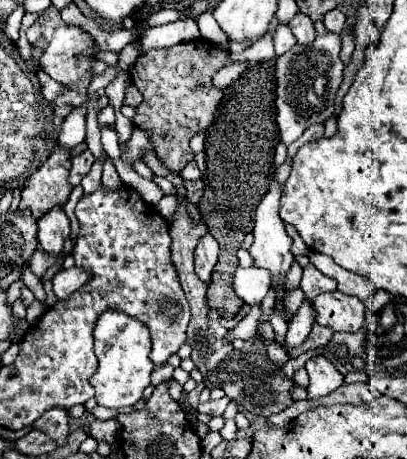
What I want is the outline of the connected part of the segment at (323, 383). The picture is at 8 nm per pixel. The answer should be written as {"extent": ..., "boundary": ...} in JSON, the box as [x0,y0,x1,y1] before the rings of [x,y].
{"extent":[305,354,344,399],"boundary":[[[322,354],[310,359],[305,364],[305,369],[309,377],[308,397],[310,399],[316,399],[316,397],[332,393],[344,381],[342,373],[334,367],[334,363],[330,363]]]}

